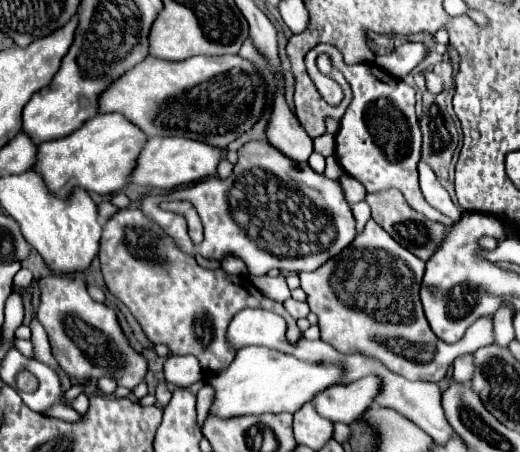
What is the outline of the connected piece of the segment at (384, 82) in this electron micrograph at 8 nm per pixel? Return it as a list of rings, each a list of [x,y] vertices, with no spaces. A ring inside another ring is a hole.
[[[334,54],[334,66],[346,76],[352,86],[354,98],[340,120],[340,130],[336,132],[336,156],[346,174],[356,178],[358,182],[368,186],[398,188],[406,202],[420,214],[430,220],[444,222],[446,226],[454,226],[456,222],[448,216],[436,212],[422,196],[418,188],[418,160],[420,160],[420,128],[418,118],[414,114],[414,88],[400,78],[390,76],[376,64],[344,64],[342,56]]]

